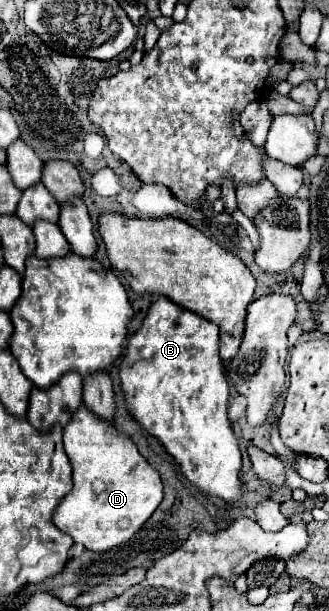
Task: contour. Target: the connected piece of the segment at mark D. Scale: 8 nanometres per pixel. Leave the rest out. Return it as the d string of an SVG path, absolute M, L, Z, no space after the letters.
M85 404L63 428L63 446L73 466L73 488L57 504L53 524L93 552L105 552L127 542L161 504L159 472L147 464L125 432L115 428L113 422L95 418Z

